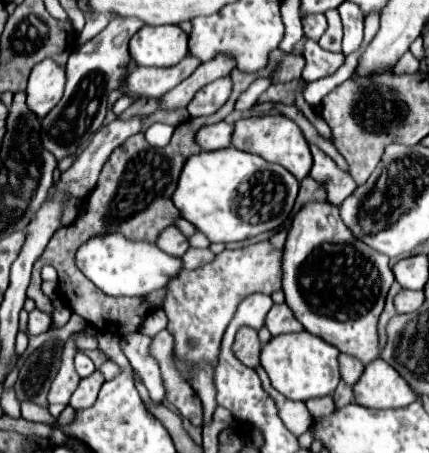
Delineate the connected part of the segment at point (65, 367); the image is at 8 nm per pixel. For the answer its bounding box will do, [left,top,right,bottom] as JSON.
[48,337,80,405]

